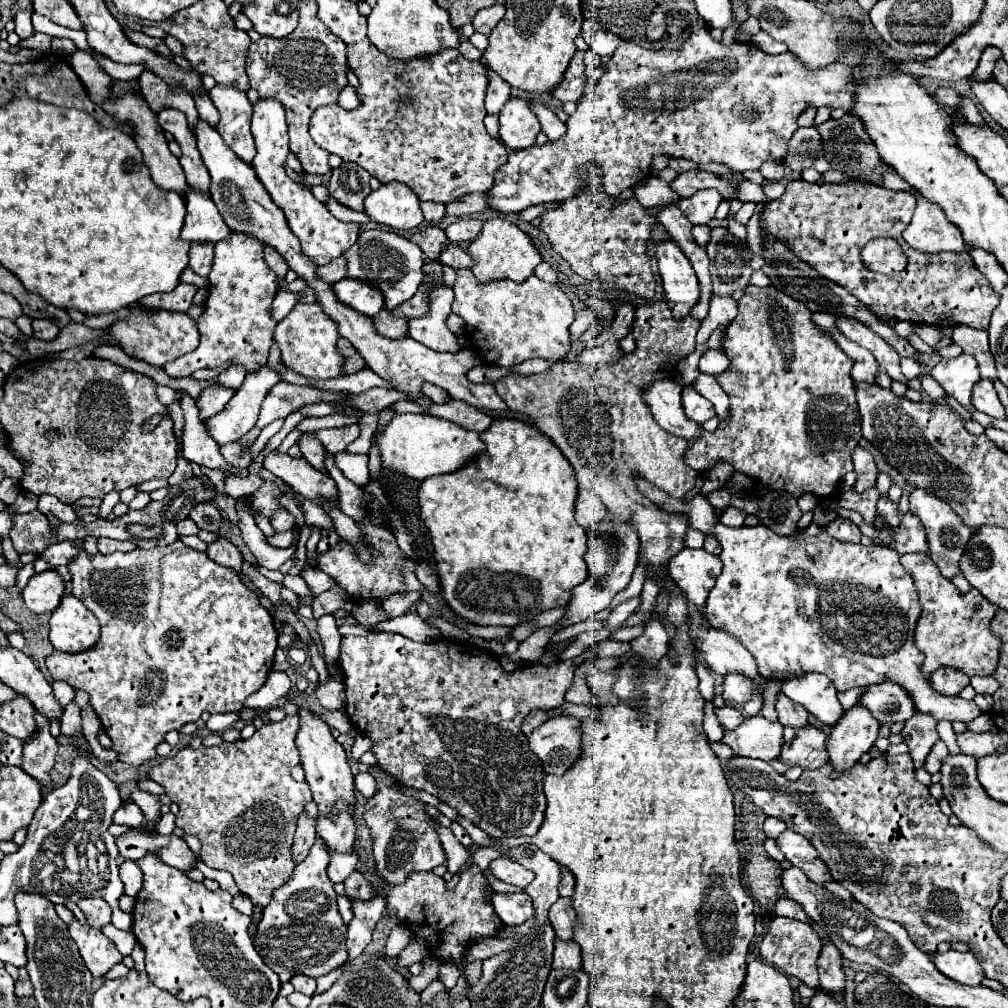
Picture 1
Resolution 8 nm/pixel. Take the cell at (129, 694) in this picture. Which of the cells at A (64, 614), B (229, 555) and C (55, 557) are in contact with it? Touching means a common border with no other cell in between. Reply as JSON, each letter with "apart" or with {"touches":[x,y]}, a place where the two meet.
{"A":{"touches":[98,623]},"B":{"touches":[221,563]},"C":{"touches":[75,556]}}

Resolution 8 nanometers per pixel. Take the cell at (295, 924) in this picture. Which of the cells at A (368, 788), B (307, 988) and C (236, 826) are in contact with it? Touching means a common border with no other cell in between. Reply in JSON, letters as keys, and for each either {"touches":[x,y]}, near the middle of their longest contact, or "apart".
{"A":"apart","B":{"touches":[301,974]},"C":{"touches":[280,888]}}

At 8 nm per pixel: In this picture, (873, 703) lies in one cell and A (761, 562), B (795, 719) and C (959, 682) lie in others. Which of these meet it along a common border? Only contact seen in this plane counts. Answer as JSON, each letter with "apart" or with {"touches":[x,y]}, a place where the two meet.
{"A":{"touches":[903,688]},"B":"apart","C":"apart"}

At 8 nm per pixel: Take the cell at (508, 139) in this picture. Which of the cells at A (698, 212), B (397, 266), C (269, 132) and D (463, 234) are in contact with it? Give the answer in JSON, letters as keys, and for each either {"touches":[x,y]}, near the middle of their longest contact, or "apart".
{"A":"apart","B":"apart","C":"apart","D":"apart"}

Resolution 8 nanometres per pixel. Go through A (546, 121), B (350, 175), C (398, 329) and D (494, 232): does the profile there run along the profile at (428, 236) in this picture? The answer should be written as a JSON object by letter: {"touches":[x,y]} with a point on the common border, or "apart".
{"A":"apart","B":"apart","C":"apart","D":"apart"}

